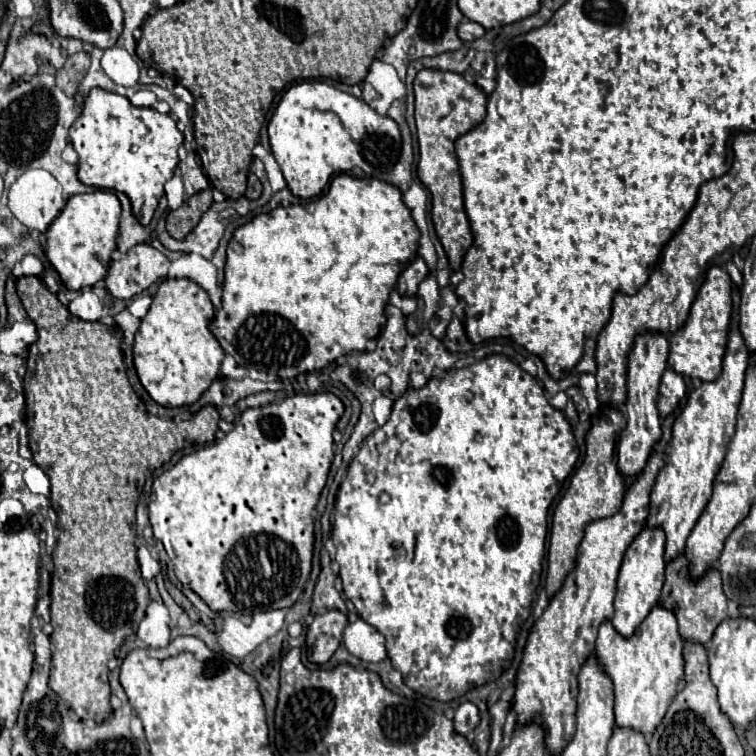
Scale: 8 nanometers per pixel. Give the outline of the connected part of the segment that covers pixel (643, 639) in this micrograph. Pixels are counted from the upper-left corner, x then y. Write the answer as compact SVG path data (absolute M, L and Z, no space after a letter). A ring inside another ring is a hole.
M657 603L631 637L623 637L621 633L617 633L613 623L607 619L599 627L595 651L613 681L615 723L651 735L661 723L673 697L685 685L683 639L677 631L675 613L671 613L671 609L663 609Z

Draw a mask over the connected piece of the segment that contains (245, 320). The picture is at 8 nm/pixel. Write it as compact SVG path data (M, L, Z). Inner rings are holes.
M347 173L337 175L331 181L331 187L325 195L311 199L305 205L291 205L291 207L275 207L269 215L261 213L253 217L249 223L235 229L229 247L227 247L227 261L225 261L225 281L223 281L223 295L221 295L221 309L215 311L209 329L221 343L223 351L233 355L237 365L245 369L265 371L271 375L277 375L281 379L295 377L299 373L319 371L327 367L331 361L335 361L339 355L345 355L347 351L373 351L377 345L377 337L385 325L383 309L387 305L389 293L393 291L399 273L411 263L411 241L413 241L413 259L417 257L417 241L419 241L419 229L415 221L411 219L409 209L403 203L401 191L385 181L379 179L355 179Z

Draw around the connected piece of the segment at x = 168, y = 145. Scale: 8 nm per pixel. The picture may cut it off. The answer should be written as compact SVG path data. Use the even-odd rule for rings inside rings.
M91 89L89 97L85 99L81 115L69 129L69 141L79 155L79 163L77 163L79 181L85 185L125 193L131 201L133 217L141 225L149 225L149 221L159 205L159 199L163 195L163 185L173 177L177 163L179 163L177 149L183 143L183 133L177 129L175 119L171 115L163 115L155 109L133 107L127 97L121 97L117 93L109 93L103 89Z

